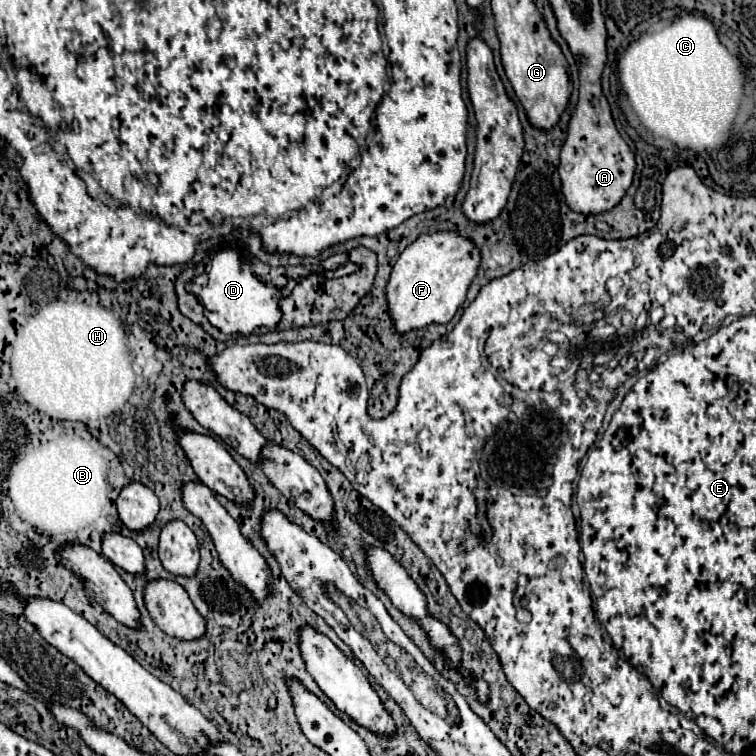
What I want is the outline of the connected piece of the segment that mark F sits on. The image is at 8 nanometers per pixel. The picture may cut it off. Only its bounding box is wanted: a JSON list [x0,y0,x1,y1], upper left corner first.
[386,230,480,332]

